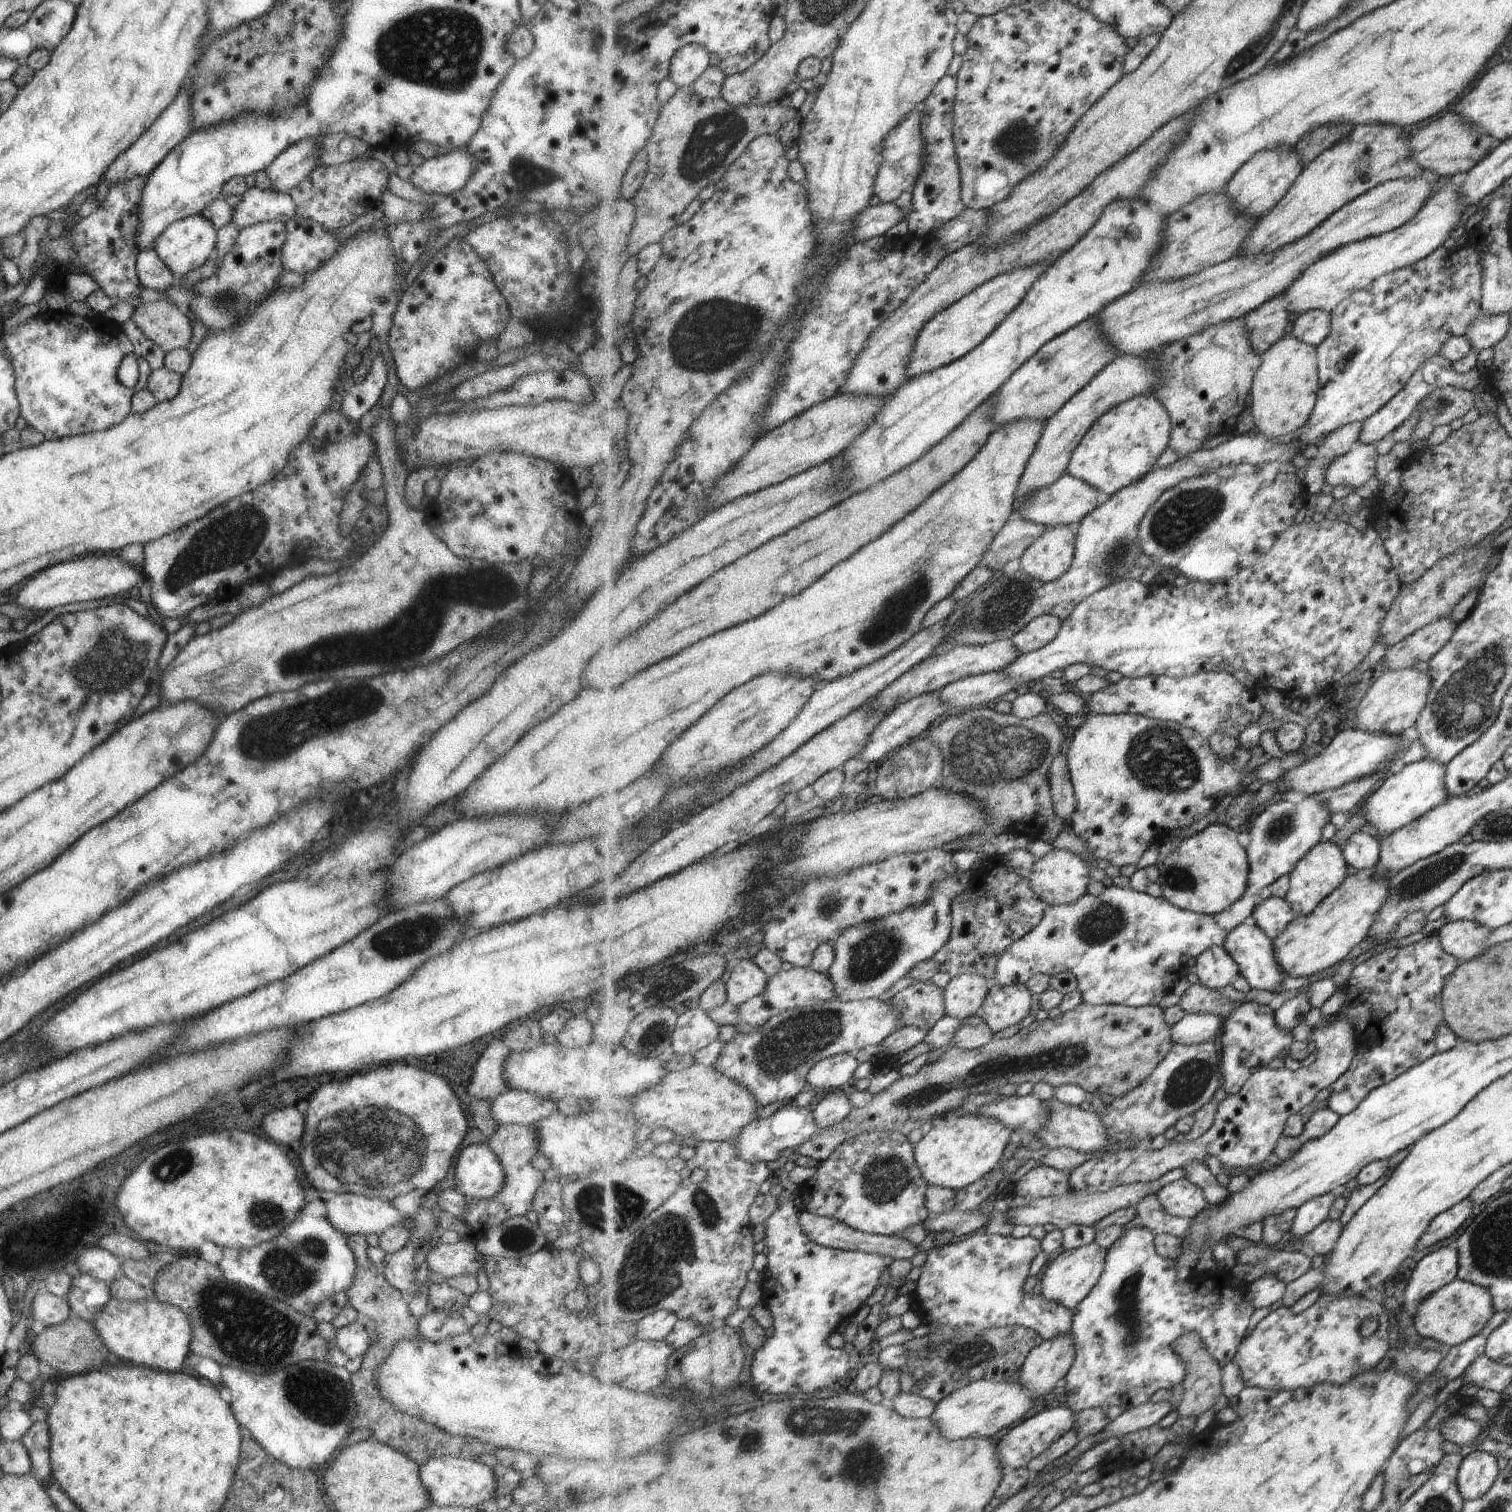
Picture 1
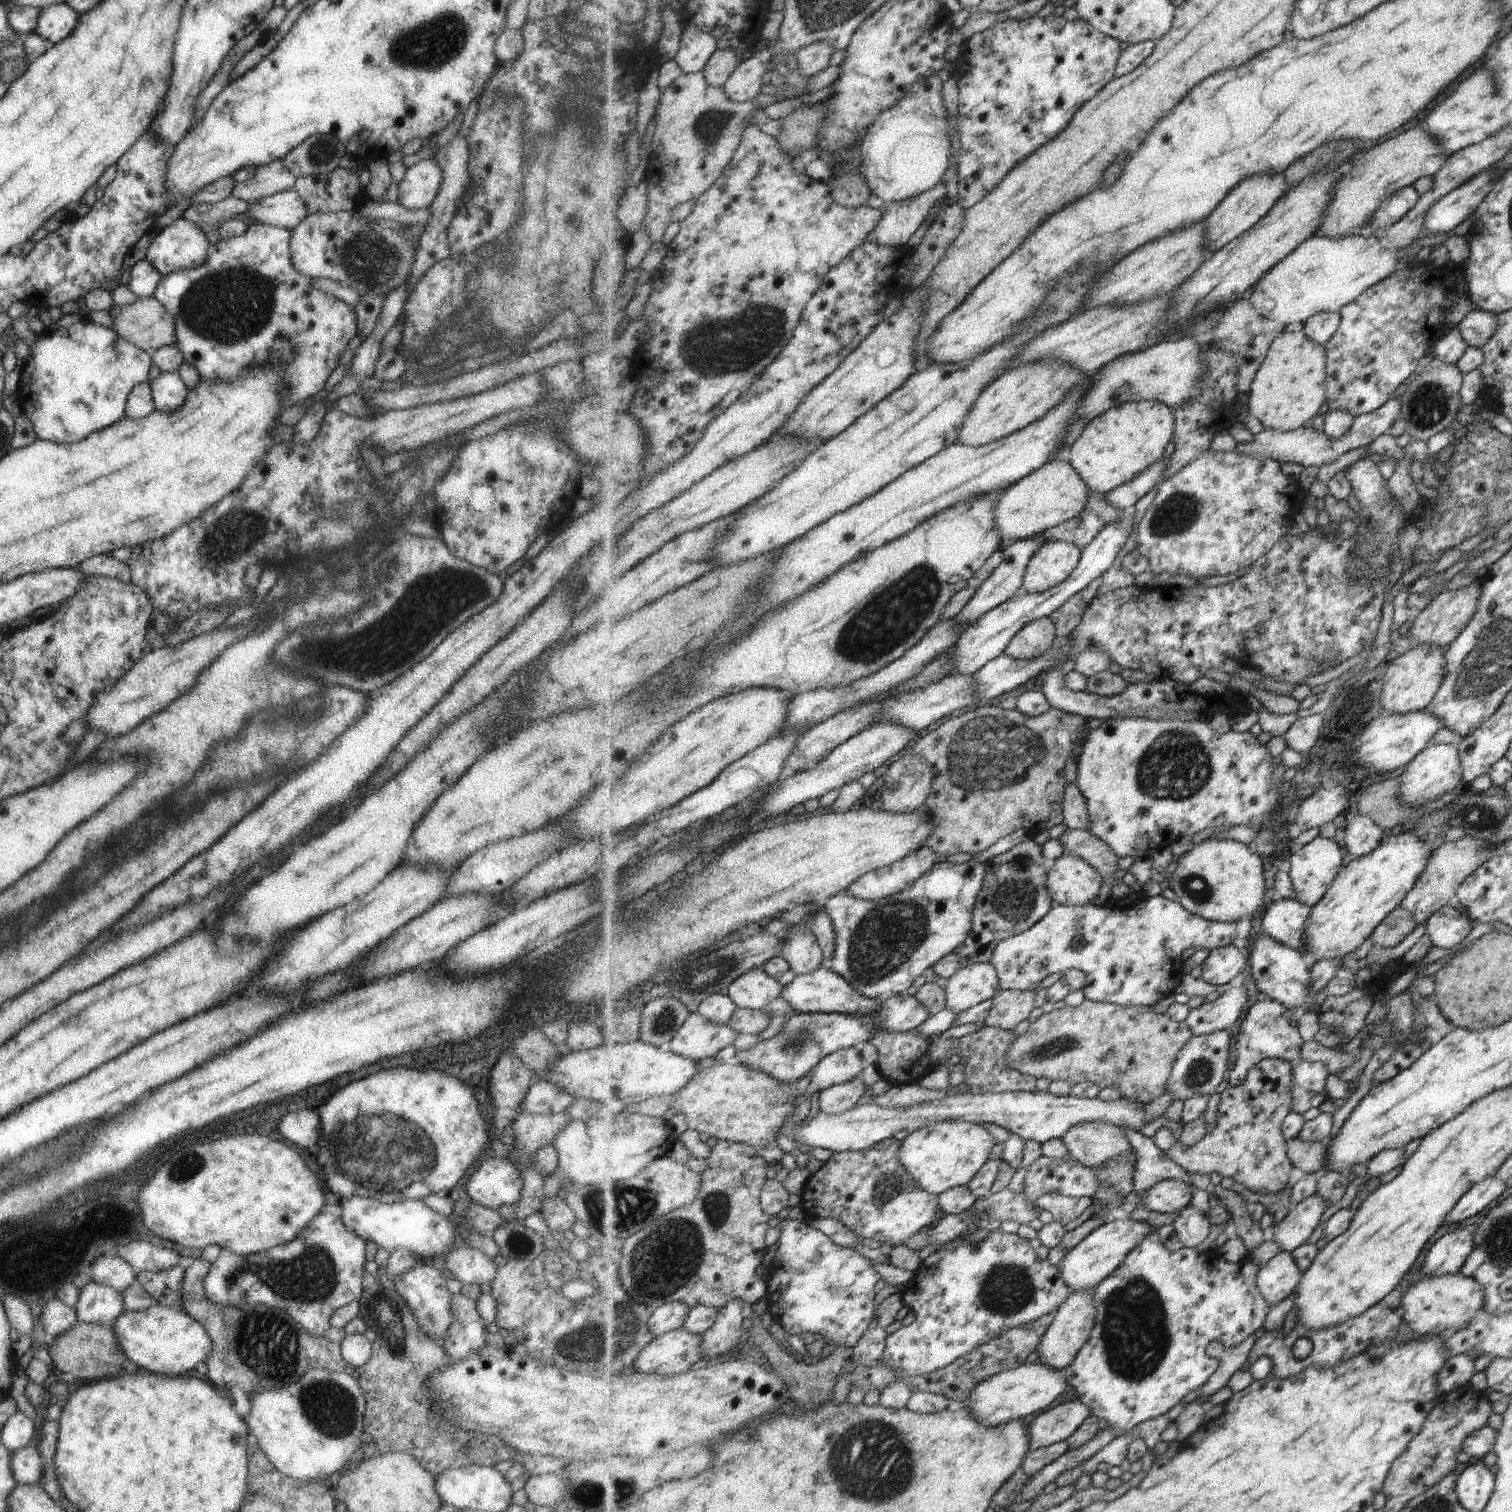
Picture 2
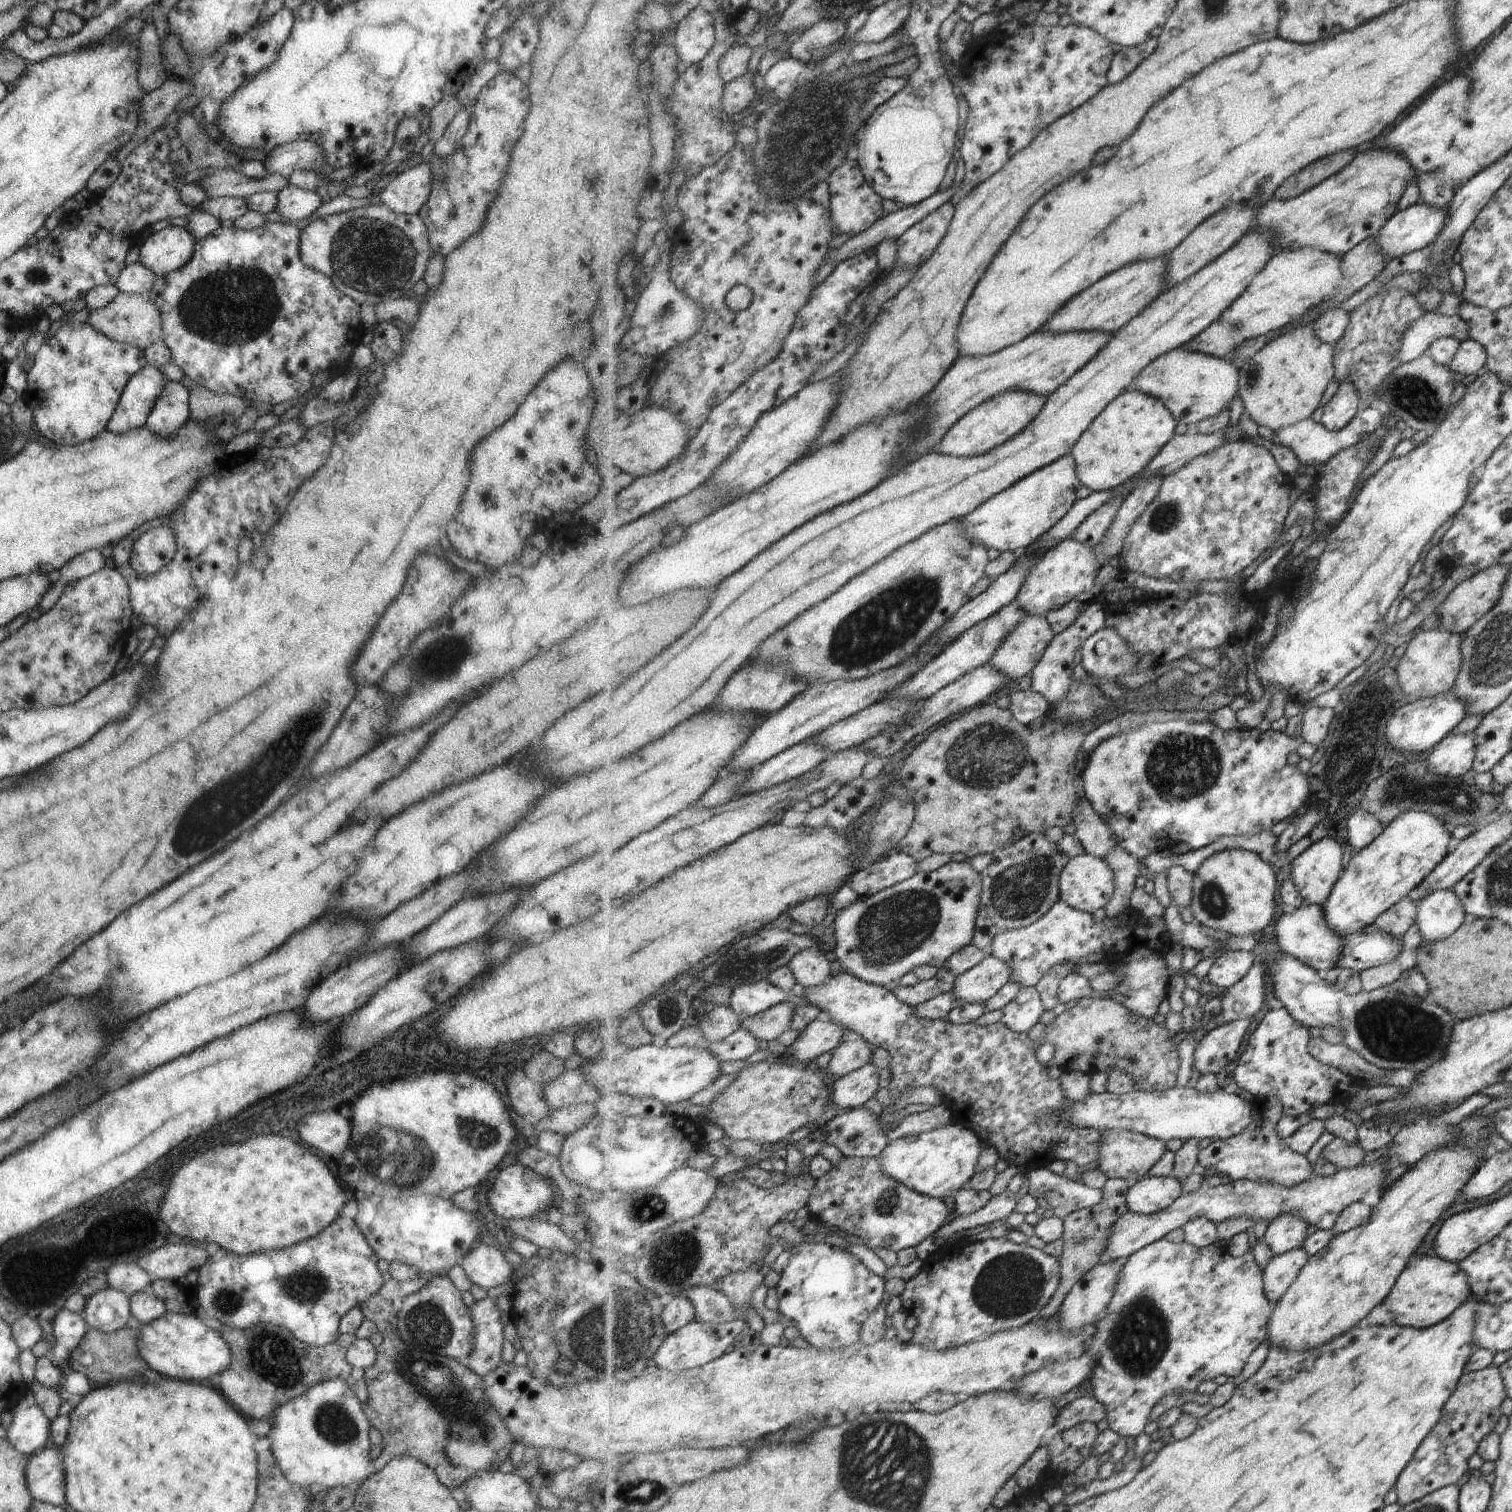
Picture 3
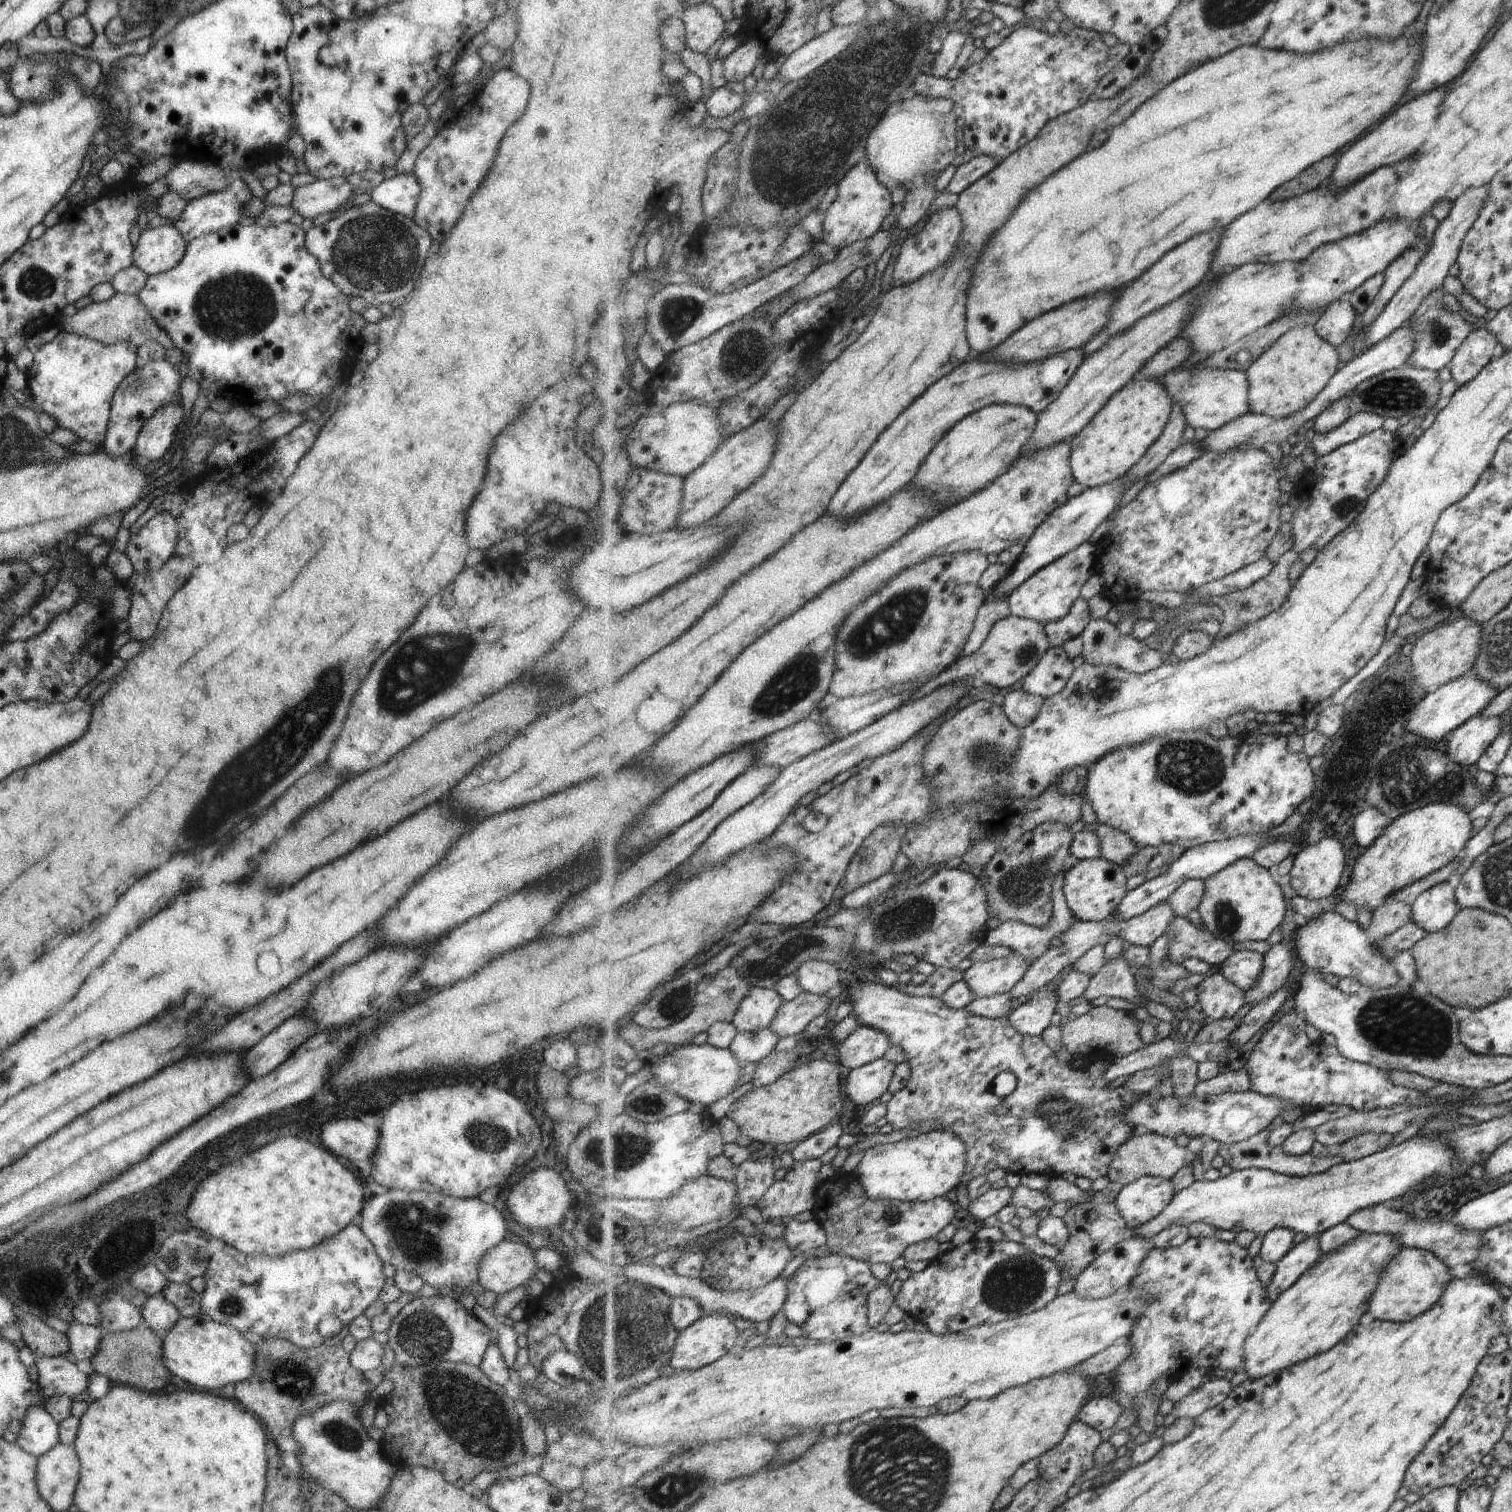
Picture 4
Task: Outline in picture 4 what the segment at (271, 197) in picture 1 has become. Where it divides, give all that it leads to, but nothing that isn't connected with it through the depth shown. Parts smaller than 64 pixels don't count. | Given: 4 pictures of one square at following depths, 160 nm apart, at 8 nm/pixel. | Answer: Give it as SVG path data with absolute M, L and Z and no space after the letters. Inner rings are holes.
M343 177L317 179L311 184L294 188L288 206L301 218L319 220L337 213L340 204L351 196L351 189Z

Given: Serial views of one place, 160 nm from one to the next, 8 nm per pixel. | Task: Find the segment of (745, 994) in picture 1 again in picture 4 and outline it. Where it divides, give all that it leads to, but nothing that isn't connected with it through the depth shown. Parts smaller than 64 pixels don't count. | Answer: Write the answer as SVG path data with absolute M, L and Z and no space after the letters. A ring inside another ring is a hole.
M752 987L740 1002L733 1023L739 1032L767 1028L774 1020L784 998L774 988Z

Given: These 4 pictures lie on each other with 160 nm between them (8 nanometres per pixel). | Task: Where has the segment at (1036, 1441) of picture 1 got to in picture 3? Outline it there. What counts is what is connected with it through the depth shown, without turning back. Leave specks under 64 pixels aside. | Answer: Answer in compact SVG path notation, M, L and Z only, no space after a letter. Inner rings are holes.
M1093 1396L1079 1397L1059 1410L1054 1432L1066 1431L1081 1423L1099 1424L1107 1416L1105 1406Z

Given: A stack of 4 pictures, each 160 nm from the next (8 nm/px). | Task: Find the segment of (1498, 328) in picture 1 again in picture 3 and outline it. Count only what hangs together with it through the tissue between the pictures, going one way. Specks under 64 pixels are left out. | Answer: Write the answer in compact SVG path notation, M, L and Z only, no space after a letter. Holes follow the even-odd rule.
M1428 312L1407 328L1400 341L1396 361L1403 364L1425 355L1429 344L1441 337L1453 337L1458 341L1471 339L1466 322L1460 318Z

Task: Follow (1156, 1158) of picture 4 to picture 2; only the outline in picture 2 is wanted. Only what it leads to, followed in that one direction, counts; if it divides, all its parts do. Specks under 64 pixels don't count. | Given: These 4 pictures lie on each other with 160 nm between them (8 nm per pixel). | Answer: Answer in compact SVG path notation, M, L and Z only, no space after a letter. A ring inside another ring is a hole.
M1103 1121L1084 1122L1074 1126L1060 1140L1071 1156L1083 1166L1094 1169L1122 1154L1134 1152L1123 1129Z

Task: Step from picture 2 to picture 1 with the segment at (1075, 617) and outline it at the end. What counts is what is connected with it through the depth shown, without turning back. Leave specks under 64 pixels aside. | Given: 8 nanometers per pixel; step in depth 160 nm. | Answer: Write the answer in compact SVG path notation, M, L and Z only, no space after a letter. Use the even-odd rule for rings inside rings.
M1262 434L1258 436L1232 436L1224 443L1215 443L1208 449L1201 449L1195 453L1191 453L1186 457L1181 457L1174 463L1166 467L1157 467L1149 474L1146 474L1141 480L1135 481L1133 484L1126 486L1102 500L1102 503L1092 513L1089 513L1077 526L1076 531L1076 553L1071 568L1060 579L1050 583L1043 583L1038 578L1025 572L1022 568L1009 572L1009 574L998 573L995 578L991 579L987 584L978 588L967 598L959 599L957 604L957 612L953 613L948 619L948 626L951 632L942 638L942 641L935 647L935 650L929 657L938 657L944 655L947 651L953 650L958 646L979 646L987 643L995 642L999 639L1011 639L1018 632L1021 632L1027 624L1034 618L1047 614L1054 614L1062 621L1067 620L1078 605L1086 601L1090 596L1101 592L1101 590L1114 585L1117 581L1125 580L1125 576L1135 568L1137 560L1139 560L1139 544L1140 544L1140 525L1151 507L1159 500L1159 497L1168 490L1174 489L1182 482L1189 481L1192 478L1199 478L1203 475L1214 473L1218 468L1240 465L1241 463L1250 465L1260 465L1271 461L1292 461L1295 457L1302 457L1302 450L1296 440L1289 443L1277 443L1272 437L1262 438Z

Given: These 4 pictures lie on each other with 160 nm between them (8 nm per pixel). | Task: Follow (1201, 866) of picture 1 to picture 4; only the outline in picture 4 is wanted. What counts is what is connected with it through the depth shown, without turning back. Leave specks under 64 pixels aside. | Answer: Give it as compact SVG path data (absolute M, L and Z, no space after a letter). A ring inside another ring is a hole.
M1245 857L1227 866L1226 869L1208 876L1205 880L1206 891L1198 912L1204 926L1219 940L1235 944L1236 942L1257 942L1267 940L1283 922L1287 914L1287 900L1290 893L1279 886L1267 867L1261 866L1252 857Z

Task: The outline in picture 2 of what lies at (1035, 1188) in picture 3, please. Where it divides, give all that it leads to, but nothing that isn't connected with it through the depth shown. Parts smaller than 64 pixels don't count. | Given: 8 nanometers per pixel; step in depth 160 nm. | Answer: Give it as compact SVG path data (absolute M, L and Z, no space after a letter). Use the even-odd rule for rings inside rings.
M1049 1193L1038 1198L1037 1204L1043 1210L1048 1210L1053 1220L1067 1226L1069 1222L1077 1220L1093 1203L1092 1197L1073 1198L1066 1197L1059 1193Z

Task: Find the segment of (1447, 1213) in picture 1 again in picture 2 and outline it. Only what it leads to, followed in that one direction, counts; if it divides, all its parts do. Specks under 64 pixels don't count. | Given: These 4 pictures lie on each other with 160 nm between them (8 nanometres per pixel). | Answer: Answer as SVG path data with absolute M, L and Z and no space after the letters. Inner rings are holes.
M1494 1176L1485 1178L1479 1184L1473 1185L1459 1198L1454 1208L1447 1214L1443 1224L1457 1224L1461 1220L1471 1218L1477 1212L1481 1212L1485 1206L1489 1206L1504 1189L1503 1183Z

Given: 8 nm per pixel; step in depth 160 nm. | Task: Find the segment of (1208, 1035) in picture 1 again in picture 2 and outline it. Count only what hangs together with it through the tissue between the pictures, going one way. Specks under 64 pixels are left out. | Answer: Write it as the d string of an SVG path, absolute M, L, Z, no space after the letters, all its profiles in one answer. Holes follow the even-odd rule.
M1231 988L1225 994L1219 995L1214 1001L1205 1003L1198 1009L1190 1010L1185 1019L1186 1025L1189 1026L1195 1037L1202 1037L1214 1032L1229 1031L1229 1028L1245 1015L1246 1010L1242 1010L1247 1002L1247 992L1243 988Z

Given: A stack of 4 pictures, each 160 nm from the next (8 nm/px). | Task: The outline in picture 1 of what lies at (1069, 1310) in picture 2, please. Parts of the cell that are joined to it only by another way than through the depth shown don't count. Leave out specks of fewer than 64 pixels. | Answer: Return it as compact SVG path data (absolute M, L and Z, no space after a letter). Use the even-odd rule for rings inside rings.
M1072 1332L1069 1335L1062 1335L1054 1339L1044 1341L1038 1347L1035 1347L1027 1357L1022 1366L1019 1383L1024 1385L1032 1399L1040 1401L1043 1396L1051 1394L1057 1386L1064 1383L1067 1373L1074 1365L1076 1357L1076 1342Z

